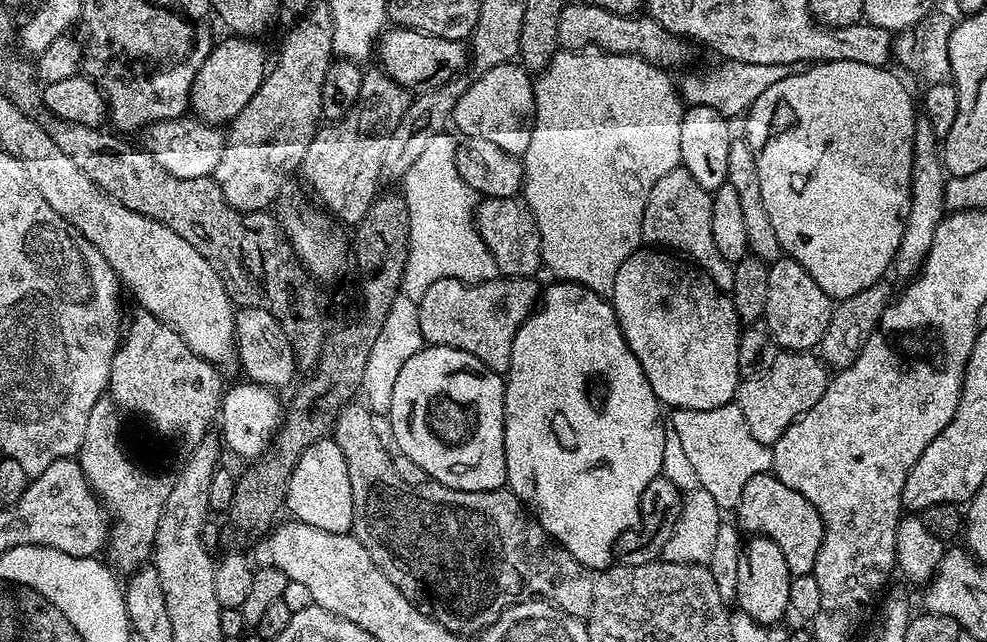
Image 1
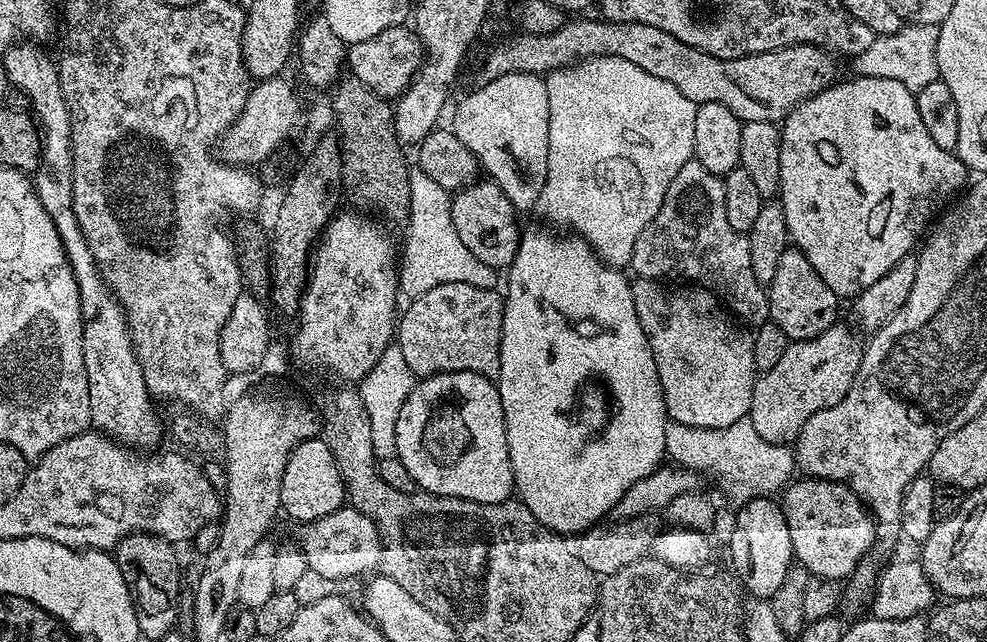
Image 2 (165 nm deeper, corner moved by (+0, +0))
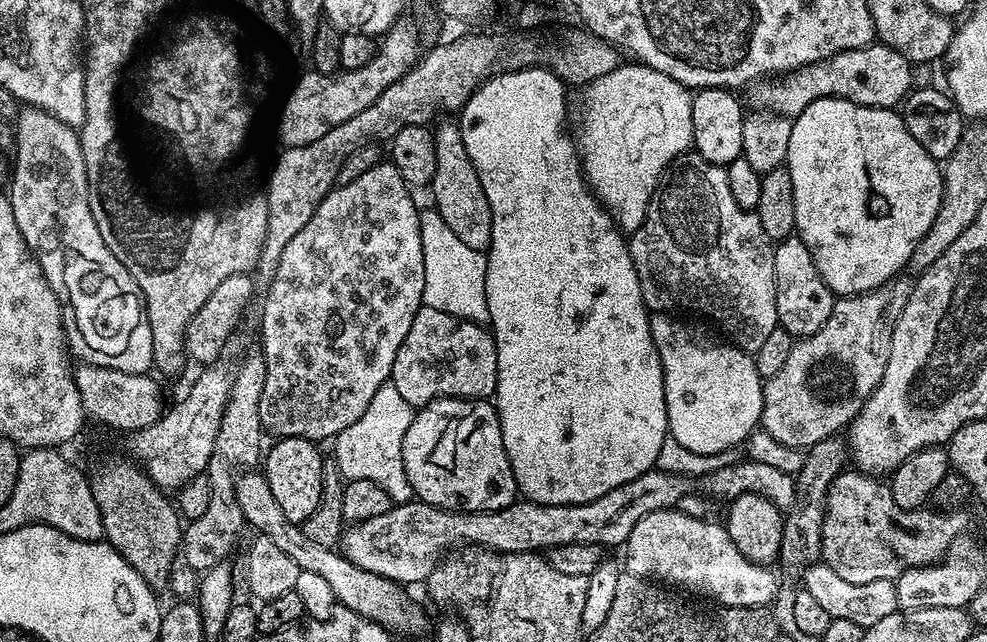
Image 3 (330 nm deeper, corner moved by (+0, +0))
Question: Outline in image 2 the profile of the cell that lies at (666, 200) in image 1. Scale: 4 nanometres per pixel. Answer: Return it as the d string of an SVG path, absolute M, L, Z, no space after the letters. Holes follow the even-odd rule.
M695 158L688 160L686 166L682 166L682 170L678 170L678 174L674 174L674 178L666 190L666 198L662 198L662 206L658 206L658 214L654 214L654 218L648 223L648 228L642 230L642 234L638 234L638 242L634 242L634 254L632 255L630 268L631 271L636 271L635 275L641 280L691 282L693 285L707 288L708 291L714 293L716 299L724 305L725 309L727 309L737 321L745 320L746 323L752 324L748 326L759 326L769 319L768 294L765 285L760 284L758 278L754 278L754 268L750 266L750 246L748 245L748 237L745 233L734 230L730 226L729 220L726 219L726 190L724 189L724 181L721 177L714 175L710 170L706 170L706 166L702 166L702 162L698 162Z

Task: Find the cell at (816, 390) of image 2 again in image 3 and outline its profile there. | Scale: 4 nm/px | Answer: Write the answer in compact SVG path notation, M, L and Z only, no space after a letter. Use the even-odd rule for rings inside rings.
M885 284L873 292L841 296L830 310L830 318L826 318L822 330L797 339L793 343L782 370L764 380L764 405L760 415L763 431L768 432L770 437L784 446L807 450L847 429L870 398L872 391L882 382L882 374L890 358L892 328L902 314L902 309L894 304L896 300L888 298L890 296L886 292Z

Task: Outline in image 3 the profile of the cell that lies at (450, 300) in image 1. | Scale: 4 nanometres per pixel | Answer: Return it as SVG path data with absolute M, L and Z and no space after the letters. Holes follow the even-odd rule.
M421 306L414 314L414 322L410 322L406 338L402 338L402 346L398 346L390 382L413 410L447 396L456 400L488 400L495 397L498 382L496 339L485 325Z

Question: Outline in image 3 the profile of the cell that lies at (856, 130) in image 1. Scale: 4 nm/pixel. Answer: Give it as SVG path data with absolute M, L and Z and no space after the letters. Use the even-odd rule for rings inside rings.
M833 96L822 98L818 102L810 102L810 106L806 106L806 110L802 110L802 114L798 114L792 120L786 167L790 174L790 182L794 182L795 235L799 236L802 242L806 242L806 250L810 250L810 258L814 258L814 266L818 266L818 274L822 274L822 282L826 282L826 286L837 297L873 292L888 280L901 275L908 268L908 260L914 254L918 242L922 242L926 230L930 230L938 214L938 206L942 202L944 174L941 165L933 156L926 154L926 150L922 150L918 142L914 142L914 134L906 130L903 115L890 108L871 108Z

